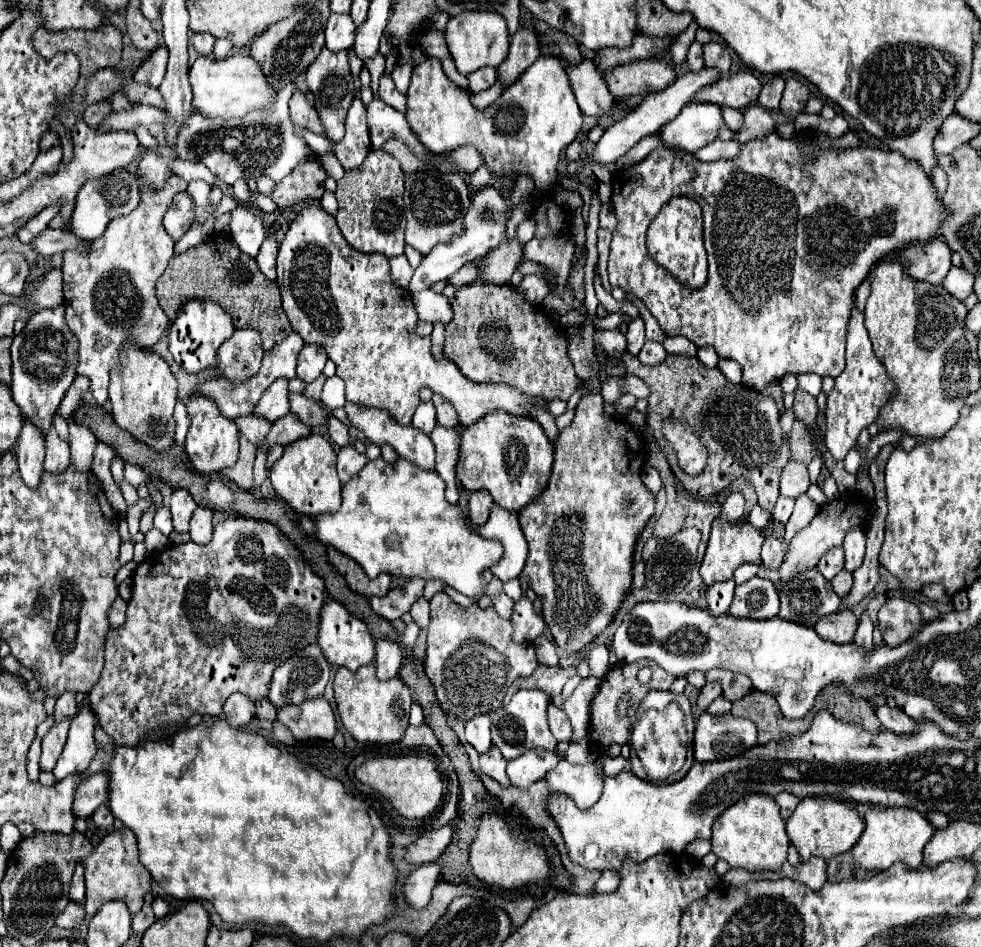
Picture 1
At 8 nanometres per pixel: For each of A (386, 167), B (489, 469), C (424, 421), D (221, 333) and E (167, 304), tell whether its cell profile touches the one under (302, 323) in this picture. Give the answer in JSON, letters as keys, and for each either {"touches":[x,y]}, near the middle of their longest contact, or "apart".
{"A":{"touches":[354,247]},"B":{"touches":[494,411]},"C":{"touches":[414,413]},"D":"apart","E":{"touches":[282,306]}}

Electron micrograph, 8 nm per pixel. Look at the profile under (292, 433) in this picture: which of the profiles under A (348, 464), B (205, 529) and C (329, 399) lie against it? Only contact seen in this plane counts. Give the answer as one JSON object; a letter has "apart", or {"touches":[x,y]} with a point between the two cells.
{"A":"apart","B":"apart","C":"apart"}

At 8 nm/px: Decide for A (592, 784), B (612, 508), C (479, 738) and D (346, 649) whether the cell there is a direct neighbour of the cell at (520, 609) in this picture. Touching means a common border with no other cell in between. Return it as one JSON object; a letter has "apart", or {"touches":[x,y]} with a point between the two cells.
{"A":"apart","B":{"touches":[544,622]},"C":"apart","D":"apart"}

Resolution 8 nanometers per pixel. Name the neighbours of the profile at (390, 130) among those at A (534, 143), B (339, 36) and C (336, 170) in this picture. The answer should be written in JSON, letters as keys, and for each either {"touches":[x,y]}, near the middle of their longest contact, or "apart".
{"A":{"touches":[413,132]},"B":"apart","C":"apart"}

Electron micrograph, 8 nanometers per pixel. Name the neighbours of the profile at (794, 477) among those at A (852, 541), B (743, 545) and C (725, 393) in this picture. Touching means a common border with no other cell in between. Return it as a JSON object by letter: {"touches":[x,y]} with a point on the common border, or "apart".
{"A":"apart","B":"apart","C":{"touches":[780,477]}}

